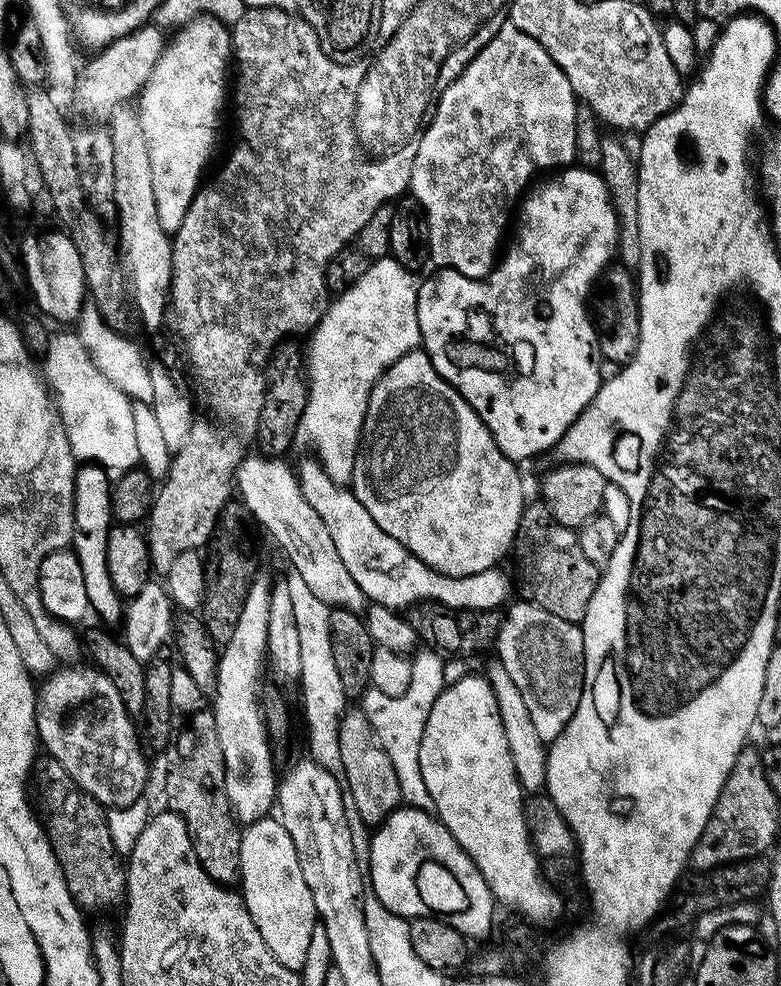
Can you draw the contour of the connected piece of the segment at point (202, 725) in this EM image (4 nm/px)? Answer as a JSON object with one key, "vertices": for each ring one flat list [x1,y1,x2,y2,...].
{"vertices":[[176,666,172,670,170,698,173,709,177,713,188,712,188,748,192,752,204,752,204,756,192,756,188,764,176,764,168,772,164,780,164,796,168,799,167,807,182,817,190,836,190,843,202,870,207,876,221,886,232,886,240,879,240,833,238,821,232,814,232,807,226,798,226,770,222,758,222,746,218,742,218,730,212,717,209,697,194,686,194,678,184,672,183,667]]}

